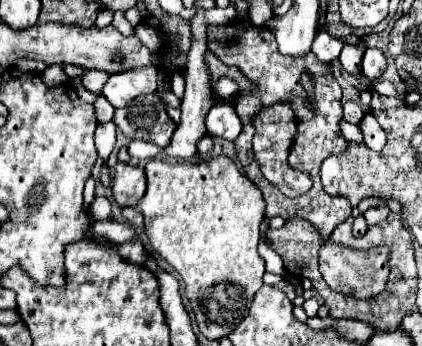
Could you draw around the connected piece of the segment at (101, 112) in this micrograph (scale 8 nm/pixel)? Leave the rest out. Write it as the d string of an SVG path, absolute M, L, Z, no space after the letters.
M100 96L94 102L94 108L96 108L96 116L100 122L110 122L114 118L114 106L104 96Z

